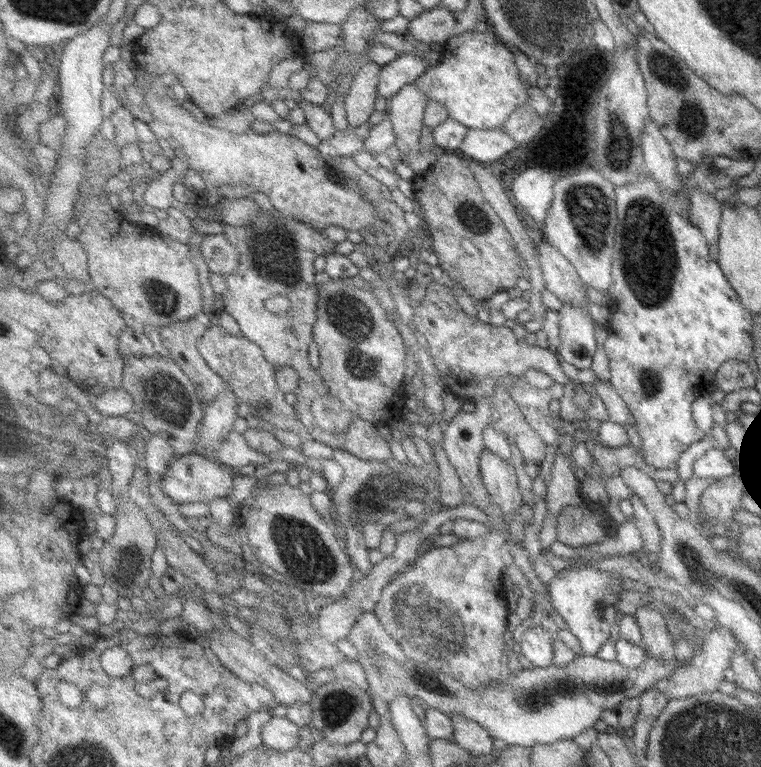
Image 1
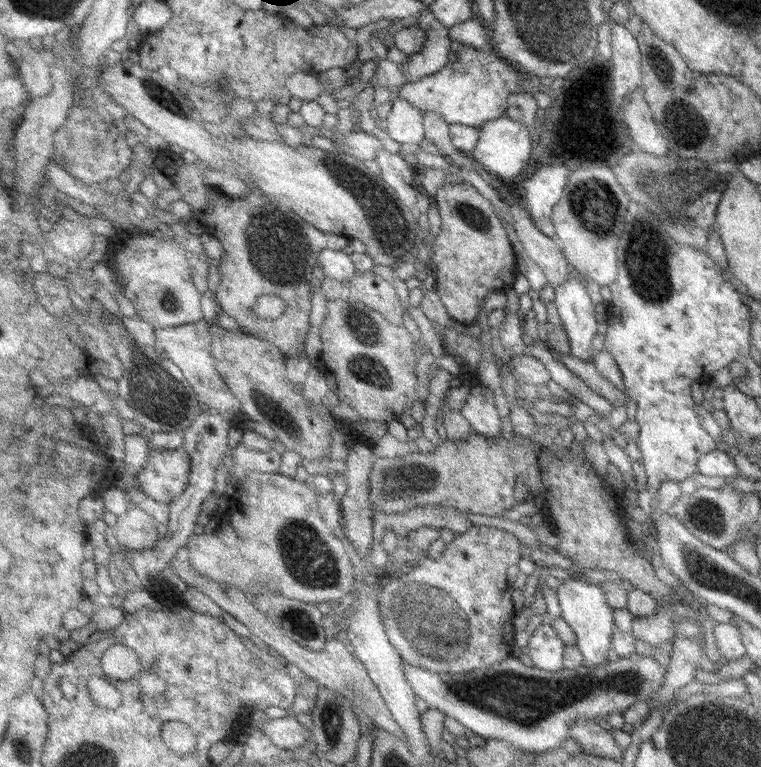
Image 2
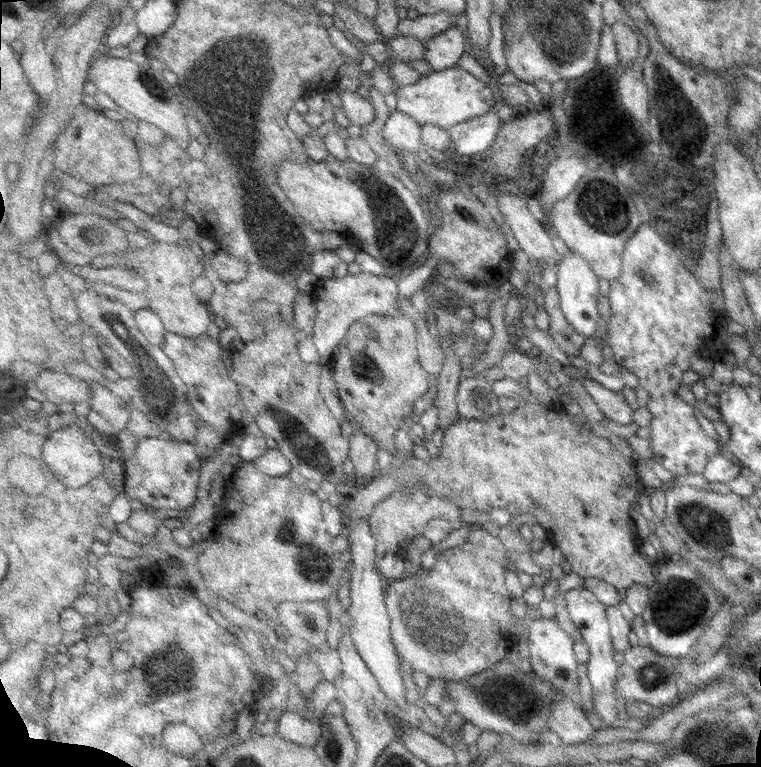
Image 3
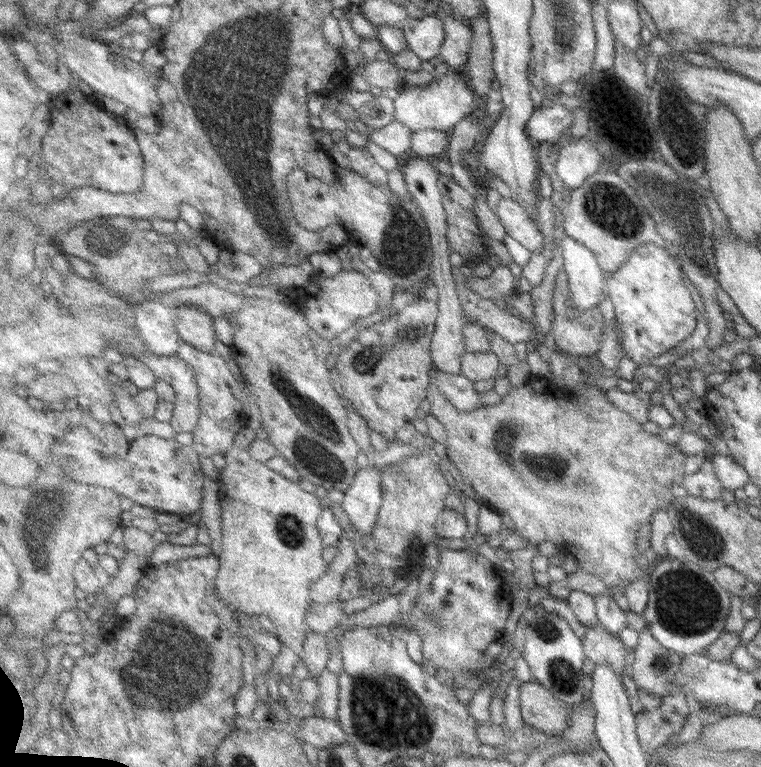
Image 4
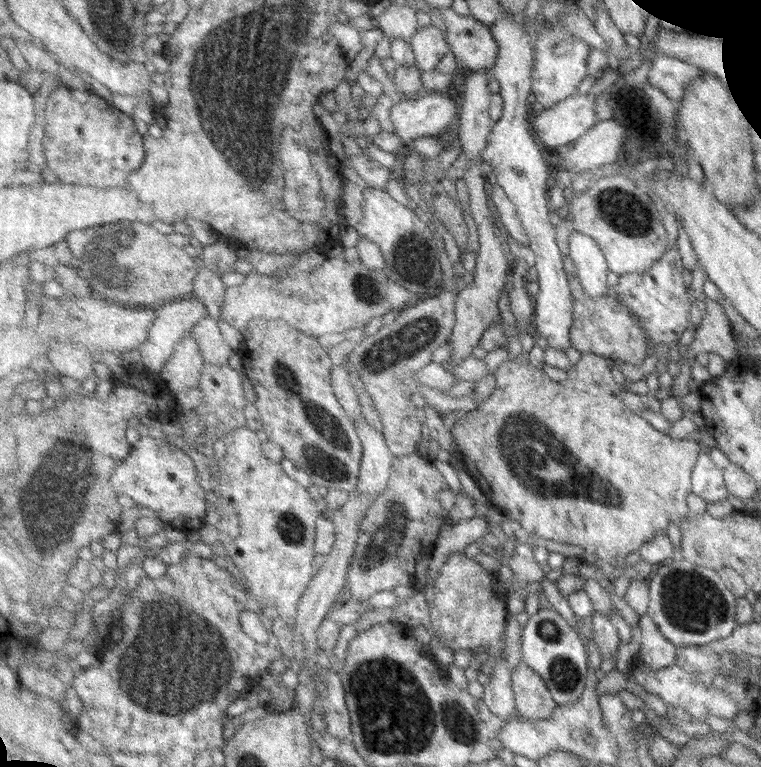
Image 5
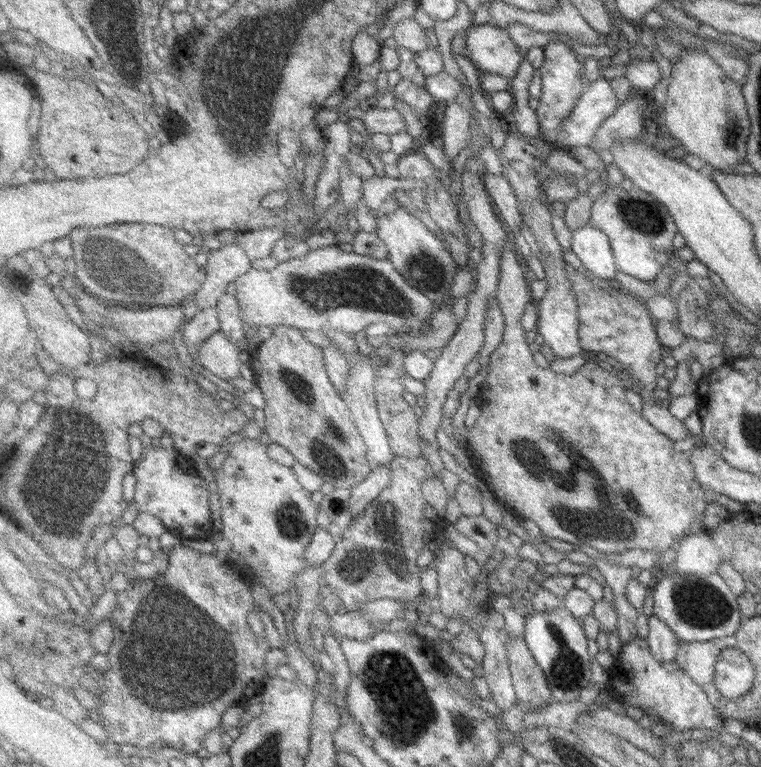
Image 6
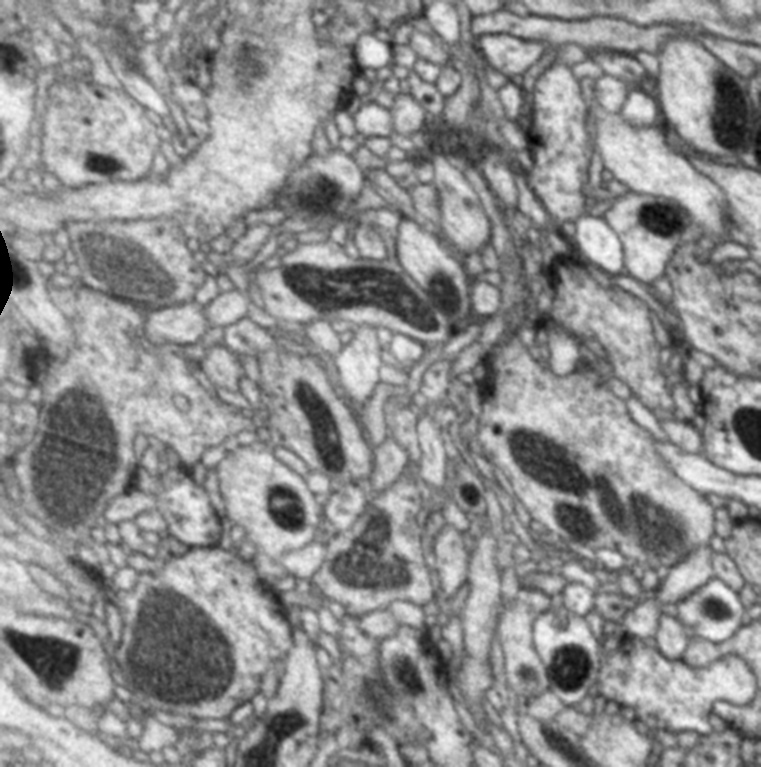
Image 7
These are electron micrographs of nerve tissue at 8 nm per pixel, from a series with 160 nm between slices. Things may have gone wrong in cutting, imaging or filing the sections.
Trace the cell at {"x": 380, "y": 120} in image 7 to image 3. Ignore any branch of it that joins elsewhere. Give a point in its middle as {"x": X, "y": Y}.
{"x": 447, "y": 98}

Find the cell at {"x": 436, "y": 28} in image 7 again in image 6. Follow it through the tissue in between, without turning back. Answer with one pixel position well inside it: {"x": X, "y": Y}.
{"x": 440, "y": 4}

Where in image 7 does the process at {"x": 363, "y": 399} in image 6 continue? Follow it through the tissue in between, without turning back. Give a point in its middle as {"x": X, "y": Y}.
{"x": 360, "y": 365}

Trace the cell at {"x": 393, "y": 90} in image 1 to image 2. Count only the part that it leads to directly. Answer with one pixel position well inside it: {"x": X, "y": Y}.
{"x": 435, "y": 57}

